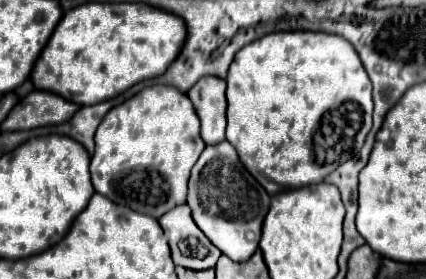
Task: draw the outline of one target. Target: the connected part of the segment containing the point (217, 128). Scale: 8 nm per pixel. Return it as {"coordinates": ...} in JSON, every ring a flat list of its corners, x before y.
{"coordinates":[[204,76,196,82,196,88,188,92,194,104,196,116,200,118,200,136,204,144,214,146,224,140,226,128,226,82,214,76]]}

